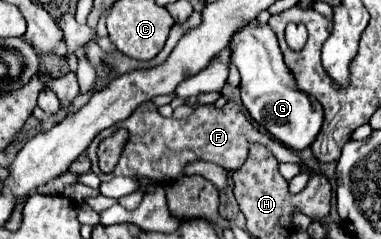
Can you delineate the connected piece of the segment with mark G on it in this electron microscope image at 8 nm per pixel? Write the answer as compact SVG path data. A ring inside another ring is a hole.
M250 20L246 26L242 26L238 32L232 34L230 52L232 52L230 60L234 66L238 66L242 78L240 96L250 116L288 148L292 150L308 148L316 138L316 134L320 132L324 110L314 96L304 94L296 86L294 76L284 64L272 28L268 24L258 24L258 20Z

